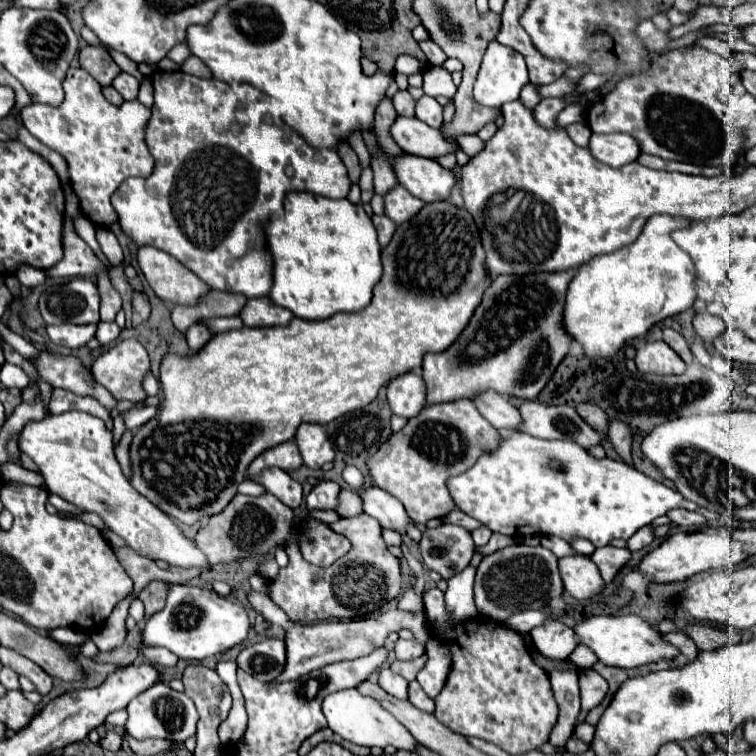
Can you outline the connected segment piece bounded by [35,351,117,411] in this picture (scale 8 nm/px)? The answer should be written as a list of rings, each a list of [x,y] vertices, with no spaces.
[[[41,351],[35,365],[37,365],[41,377],[53,387],[71,389],[77,395],[91,395],[91,397],[99,399],[99,403],[105,403],[105,407],[109,411],[117,405],[117,401],[111,399],[111,393],[103,391],[103,387],[99,387],[99,383],[93,381],[89,371],[73,355],[53,357],[49,351]]]

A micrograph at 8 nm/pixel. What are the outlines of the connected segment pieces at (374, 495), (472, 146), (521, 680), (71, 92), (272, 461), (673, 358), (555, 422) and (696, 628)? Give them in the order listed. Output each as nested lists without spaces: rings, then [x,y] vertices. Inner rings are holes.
[[[365,487],[359,493],[359,497],[363,501],[363,511],[369,517],[377,519],[381,523],[381,527],[395,529],[399,533],[403,533],[405,527],[409,524],[414,524],[422,532],[427,529],[425,524],[415,523],[412,519],[409,519],[409,515],[403,511],[403,505],[379,487]]]
[[[465,135],[463,139],[459,139],[459,147],[463,149],[463,153],[467,153],[469,157],[473,157],[475,153],[485,149],[485,141],[481,141],[477,135]]]
[[[437,587],[429,589],[423,601],[431,633],[437,635],[453,655],[447,685],[435,699],[435,717],[451,731],[465,737],[481,737],[511,755],[547,743],[559,709],[551,695],[547,673],[533,663],[521,635],[491,619],[481,619],[481,615],[463,625],[443,629],[447,621],[443,593]]]
[[[71,67],[67,71],[67,77],[63,81],[63,91],[65,91],[65,101],[61,103],[61,107],[47,107],[39,103],[25,105],[21,109],[23,125],[35,139],[39,139],[49,149],[57,151],[67,161],[67,173],[71,179],[71,187],[79,199],[83,217],[87,217],[97,227],[109,227],[111,223],[117,221],[117,211],[111,205],[111,195],[117,191],[121,181],[125,181],[127,177],[145,177],[151,175],[153,171],[153,157],[145,145],[145,127],[151,117],[151,109],[141,105],[137,99],[125,101],[119,107],[111,105],[103,97],[101,85],[81,67],[77,69]]]
[[[291,439],[289,443],[275,445],[275,449],[263,451],[259,457],[255,457],[253,463],[249,465],[249,471],[261,471],[263,467],[279,467],[279,469],[291,471],[301,465],[303,465],[303,459],[301,459],[299,447],[295,439]]]
[[[649,341],[635,353],[637,369],[643,373],[681,375],[685,371],[683,359],[665,341]]]
[[[525,401],[519,407],[521,425],[517,427],[519,433],[527,433],[541,439],[567,439],[575,441],[581,447],[589,449],[601,443],[601,435],[587,427],[583,419],[579,419],[577,411],[569,405],[541,405],[537,401]]]
[[[703,623],[703,625],[689,625],[685,629],[687,635],[691,635],[691,639],[695,641],[699,651],[711,651],[715,647],[723,647],[731,641],[731,633],[725,629],[713,629],[711,625]]]

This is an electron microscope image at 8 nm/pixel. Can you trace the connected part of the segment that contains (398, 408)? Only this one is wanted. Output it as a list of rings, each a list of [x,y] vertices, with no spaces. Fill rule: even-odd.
[[[417,373],[395,377],[387,385],[387,399],[389,399],[391,411],[405,419],[417,417],[425,409],[427,405],[425,395],[427,395],[425,381]]]

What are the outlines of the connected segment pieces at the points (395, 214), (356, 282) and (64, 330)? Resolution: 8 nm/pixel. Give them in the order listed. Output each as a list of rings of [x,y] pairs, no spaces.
[[[395,185],[389,193],[385,193],[383,199],[385,199],[385,215],[397,225],[411,219],[411,215],[415,215],[425,205],[421,199],[415,199],[411,193],[407,193],[401,185]]]
[[[306,191],[291,192],[285,196],[283,215],[269,219],[263,227],[263,235],[267,251],[273,257],[273,287],[267,295],[271,305],[289,309],[301,319],[327,319],[327,315],[335,315],[335,311],[359,311],[371,301],[373,287],[383,273],[381,247],[375,227],[371,227],[371,219],[361,205]]]
[[[47,325],[47,335],[55,345],[77,349],[95,337],[97,325]]]

